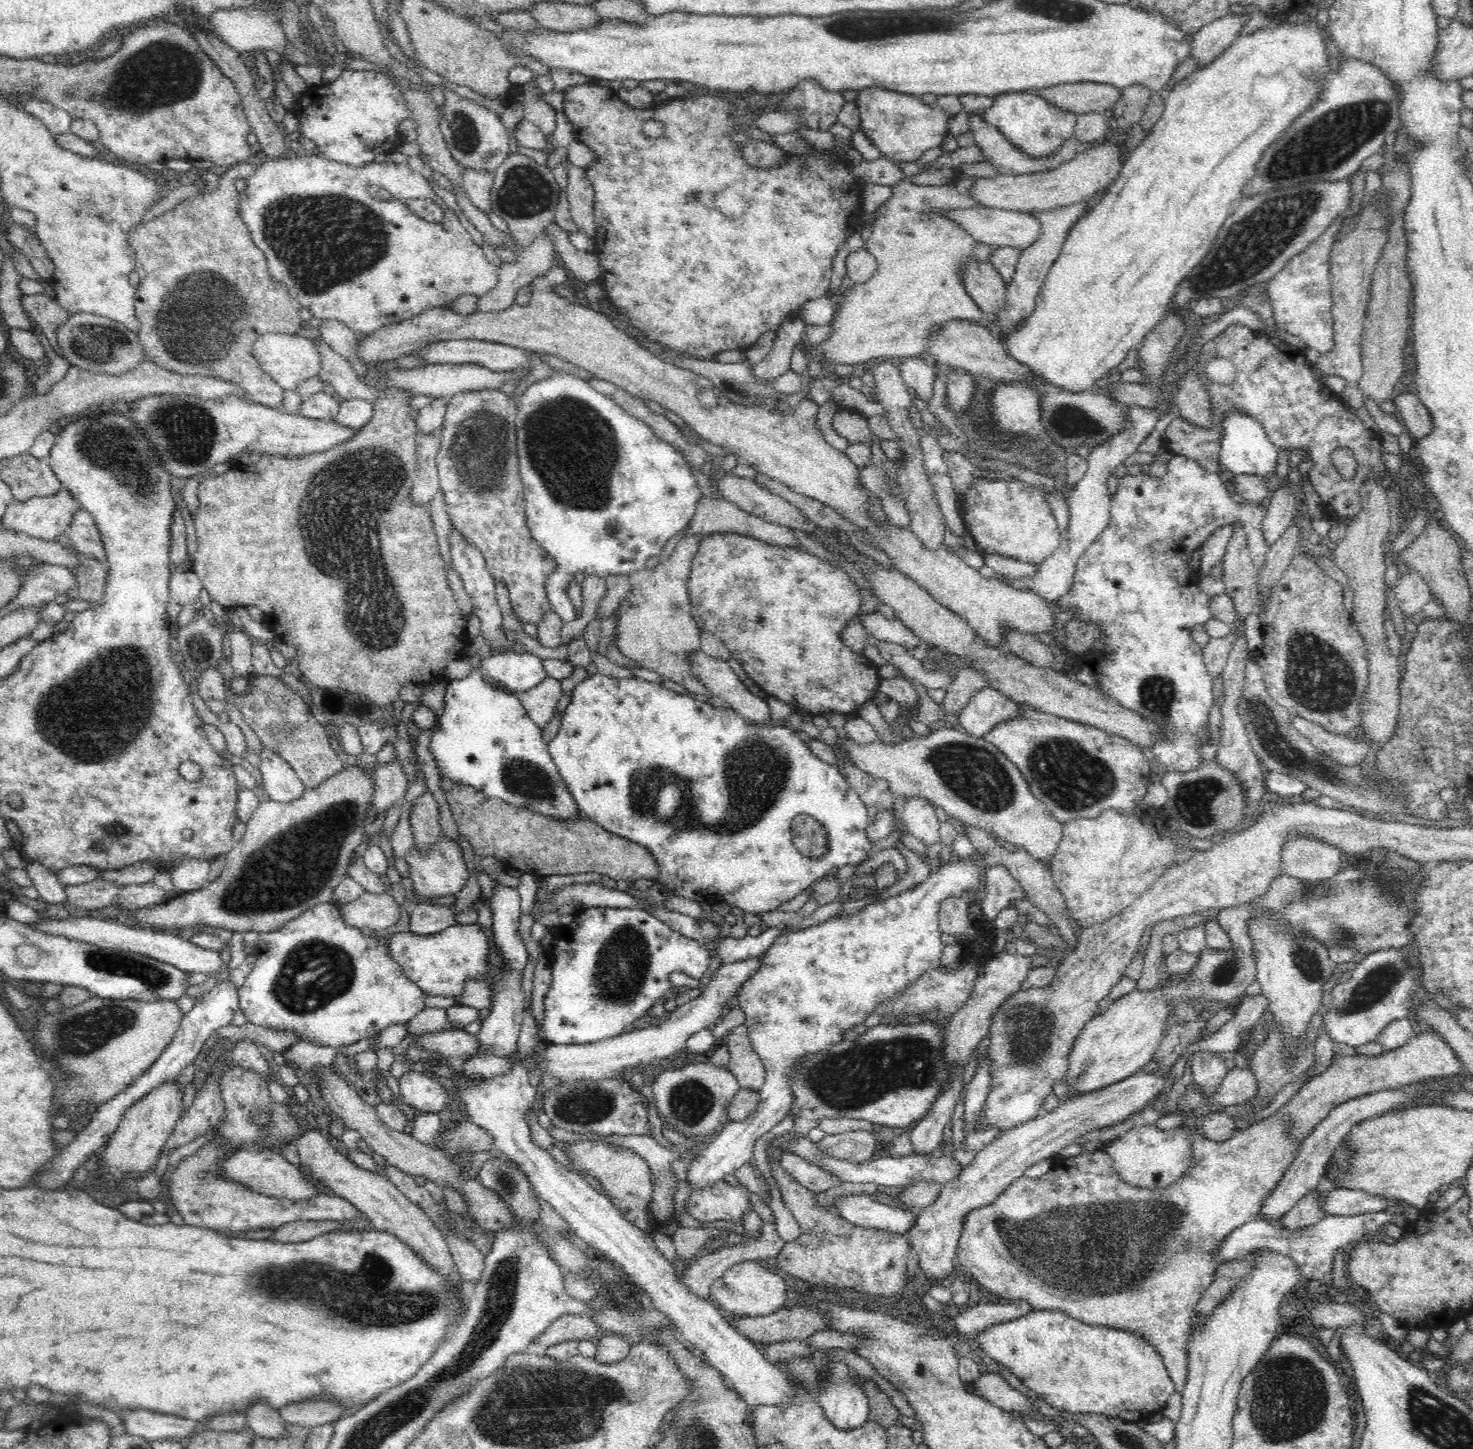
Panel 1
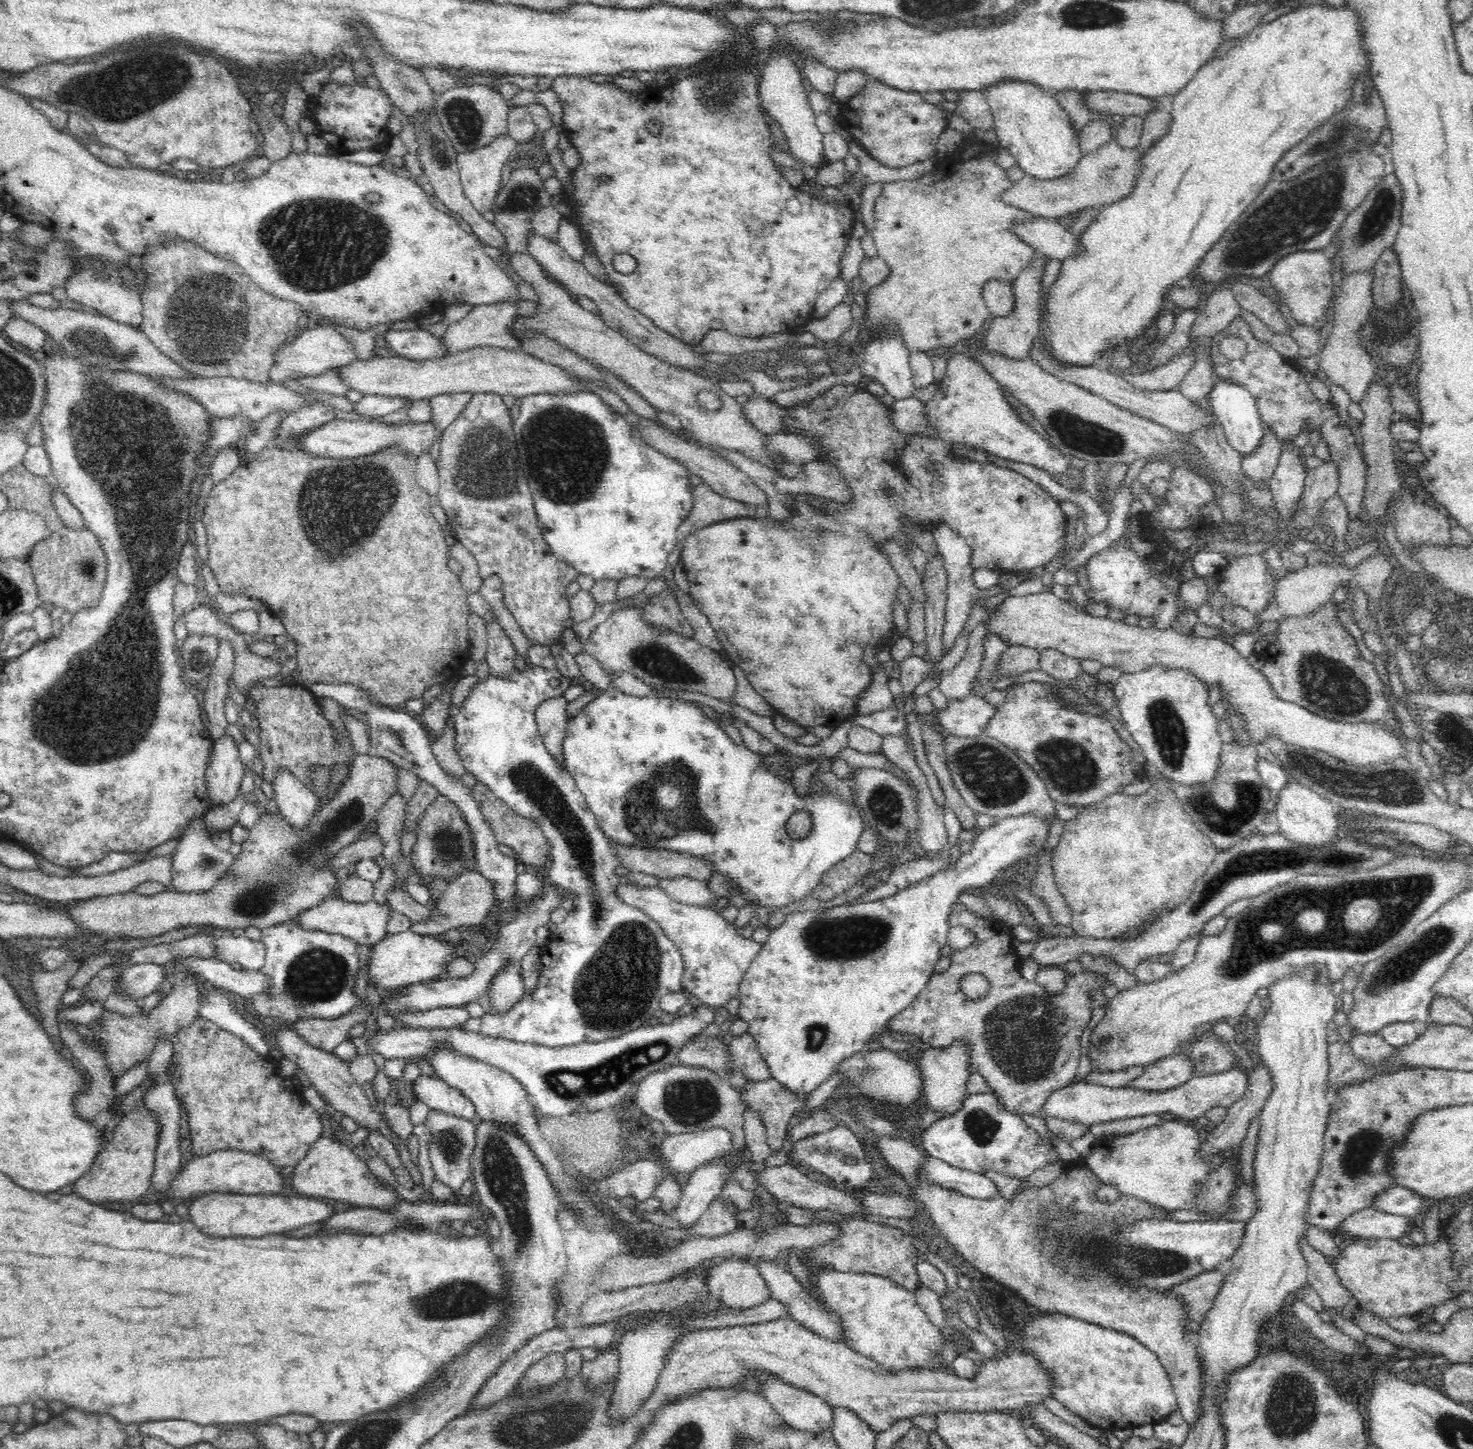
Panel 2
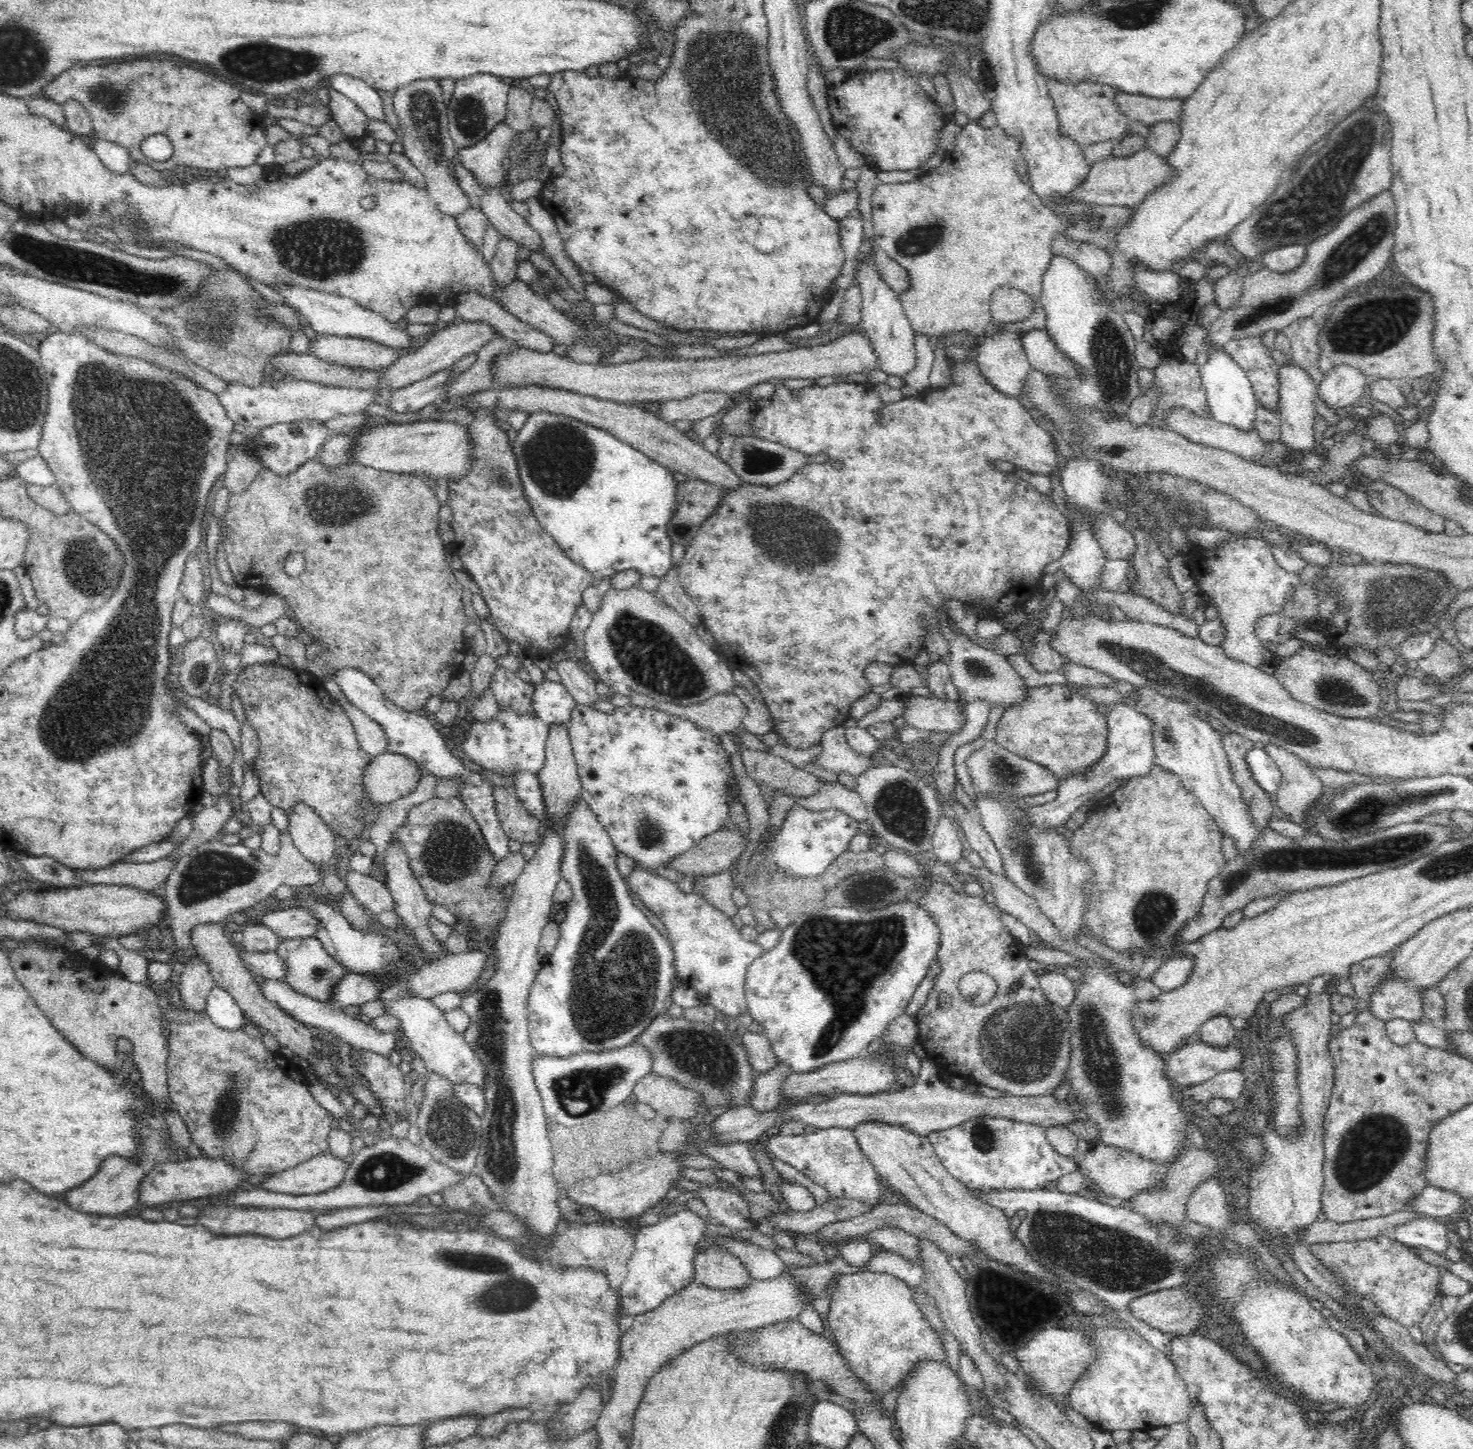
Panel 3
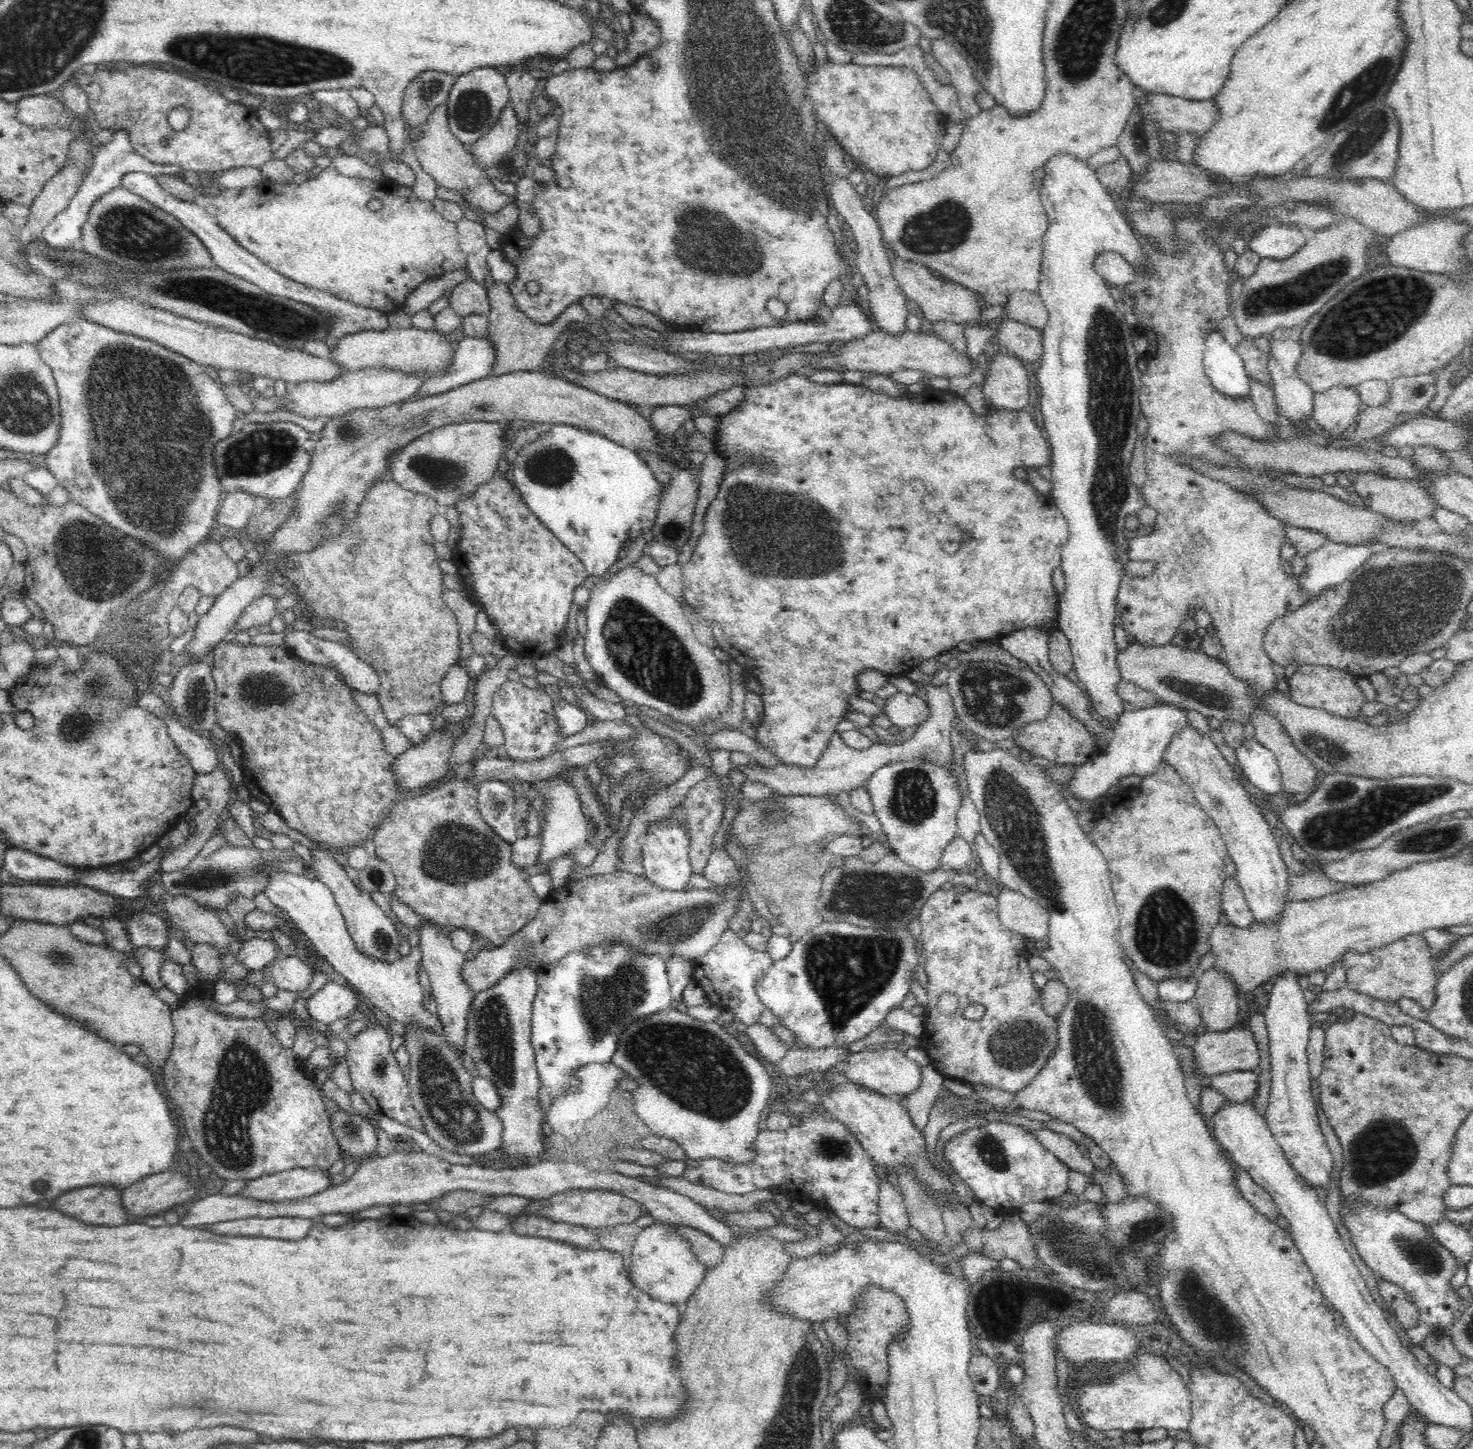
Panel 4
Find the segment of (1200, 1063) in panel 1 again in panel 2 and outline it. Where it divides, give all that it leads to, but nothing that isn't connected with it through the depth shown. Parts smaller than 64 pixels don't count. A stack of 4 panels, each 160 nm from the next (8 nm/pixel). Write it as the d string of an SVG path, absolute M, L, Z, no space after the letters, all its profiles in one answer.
M1206 1029L1204 1034L1195 1038L1191 1044L1191 1059L1194 1064L1194 1076L1215 1075L1227 1071L1236 1065L1236 1057L1230 1052L1228 1045Z

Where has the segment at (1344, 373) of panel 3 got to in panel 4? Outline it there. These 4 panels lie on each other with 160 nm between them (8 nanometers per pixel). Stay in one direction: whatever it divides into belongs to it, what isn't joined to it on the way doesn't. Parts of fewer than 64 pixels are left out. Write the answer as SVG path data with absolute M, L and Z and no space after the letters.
M1332 386L1314 395L1311 418L1328 432L1330 440L1343 440L1356 425L1360 403L1355 386Z

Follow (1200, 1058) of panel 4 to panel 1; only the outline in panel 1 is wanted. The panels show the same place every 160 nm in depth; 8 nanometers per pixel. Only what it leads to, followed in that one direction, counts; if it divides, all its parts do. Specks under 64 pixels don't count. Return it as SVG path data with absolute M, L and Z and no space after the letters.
M1138 1072L1107 1087L1080 1093L1061 1103L1056 1110L1029 1120L1020 1126L1008 1129L984 1150L975 1153L975 1159L962 1168L958 1178L944 1184L936 1202L924 1208L911 1228L910 1250L913 1265L926 1275L927 1280L944 1280L954 1270L957 1248L965 1216L973 1208L992 1204L1004 1189L1020 1178L1027 1168L1059 1156L1060 1150L1070 1146L1080 1136L1091 1130L1112 1126L1126 1120L1134 1112L1149 1106L1156 1096L1167 1092L1170 1075Z

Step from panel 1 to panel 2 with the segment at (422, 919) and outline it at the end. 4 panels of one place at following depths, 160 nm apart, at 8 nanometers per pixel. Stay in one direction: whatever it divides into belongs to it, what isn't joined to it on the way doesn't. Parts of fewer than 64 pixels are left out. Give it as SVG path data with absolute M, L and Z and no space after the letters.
M468 870L464 874L460 874L456 880L444 885L443 893L436 900L437 905L431 906L433 916L428 921L412 924L412 932L421 935L431 935L437 937L439 934L447 930L457 929L461 926L477 926L485 924L488 915L494 909L494 885L490 879L484 877L478 870Z

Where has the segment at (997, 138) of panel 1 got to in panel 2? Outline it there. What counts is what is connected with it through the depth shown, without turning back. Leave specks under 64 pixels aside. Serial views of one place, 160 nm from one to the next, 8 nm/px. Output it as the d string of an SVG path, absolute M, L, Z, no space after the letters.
M983 90L957 92L955 112L962 115L973 129L994 128L995 120Z

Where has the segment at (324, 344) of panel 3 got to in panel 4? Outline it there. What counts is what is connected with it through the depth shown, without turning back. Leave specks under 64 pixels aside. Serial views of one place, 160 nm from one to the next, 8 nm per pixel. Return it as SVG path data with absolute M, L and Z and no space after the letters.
M398 328L380 331L366 330L348 334L339 341L330 359L342 364L348 371L360 371L366 368L390 368L408 375L426 373L426 379L444 375L451 368L456 343L450 342L448 336L434 330L418 328Z

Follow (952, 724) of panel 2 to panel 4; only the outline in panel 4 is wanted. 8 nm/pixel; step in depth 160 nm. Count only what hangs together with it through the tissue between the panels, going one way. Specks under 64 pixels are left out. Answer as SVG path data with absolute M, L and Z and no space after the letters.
M898 691L886 699L883 712L894 726L908 729L909 726L919 726L930 716L929 705L921 694L907 694Z

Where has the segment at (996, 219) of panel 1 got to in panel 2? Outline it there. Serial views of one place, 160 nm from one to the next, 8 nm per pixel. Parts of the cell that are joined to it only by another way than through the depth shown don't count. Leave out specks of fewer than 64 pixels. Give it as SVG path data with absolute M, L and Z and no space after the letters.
M1035 217L1012 224L1014 233L1026 244L1044 254L1049 260L1068 260L1082 250L1080 238L1063 227L1057 219Z

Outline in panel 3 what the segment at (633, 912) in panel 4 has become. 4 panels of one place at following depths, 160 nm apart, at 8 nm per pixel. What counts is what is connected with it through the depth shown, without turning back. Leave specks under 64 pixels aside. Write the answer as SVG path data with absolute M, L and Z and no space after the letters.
M480 950L448 954L438 962L424 964L408 982L412 995L430 999L444 992L468 992L480 978L488 954Z

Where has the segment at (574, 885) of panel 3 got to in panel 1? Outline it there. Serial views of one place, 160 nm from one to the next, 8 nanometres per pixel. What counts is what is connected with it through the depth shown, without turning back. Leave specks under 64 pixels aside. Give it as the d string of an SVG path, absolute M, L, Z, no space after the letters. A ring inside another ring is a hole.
M510 648L504 654L492 654L480 660L470 674L463 679L450 681L444 697L444 711L433 731L429 750L432 752L438 770L444 778L450 778L457 784L472 786L486 795L501 799L512 807L524 808L554 821L576 821L580 816L576 800L568 789L566 782L548 751L548 744L542 739L542 730L529 717L519 695L542 684L548 673L542 659L534 658L526 652L516 653ZM589 907L578 912L568 926L560 925L555 937L557 944L548 954L552 982L543 1000L544 1017L537 1032L538 1038L547 1044L584 1044L622 1034L674 988L670 983L672 972L684 972L700 979L710 962L701 944L672 931L664 922L641 909Z

